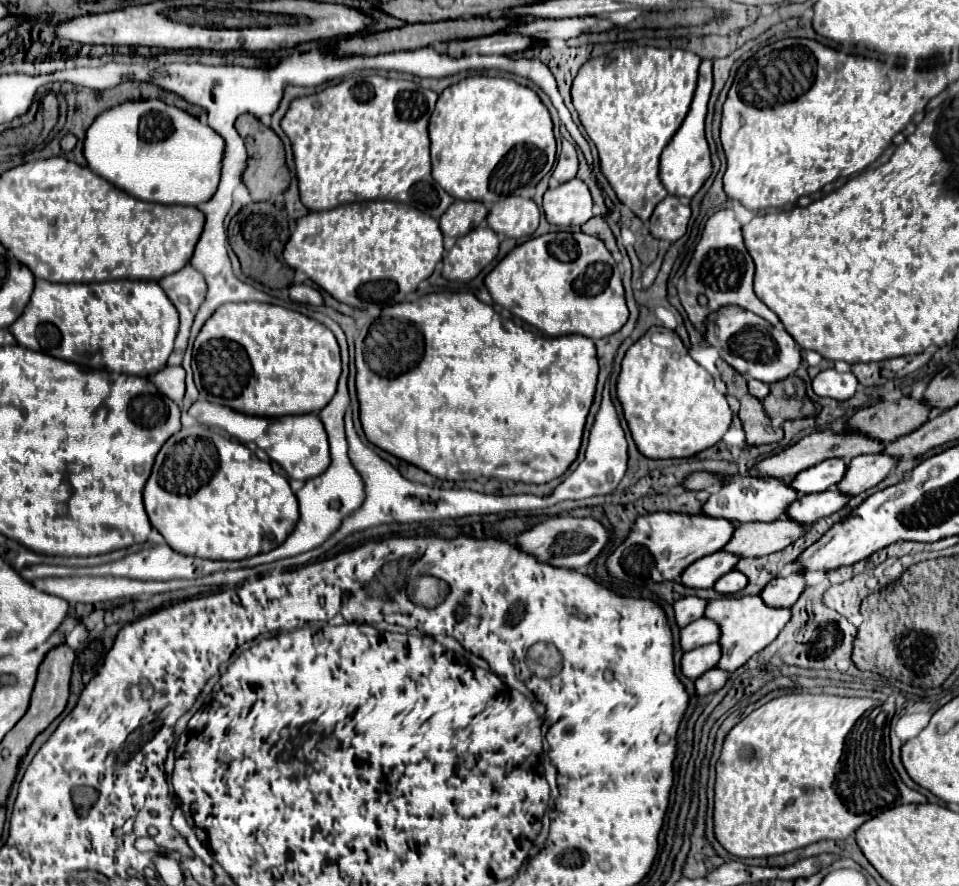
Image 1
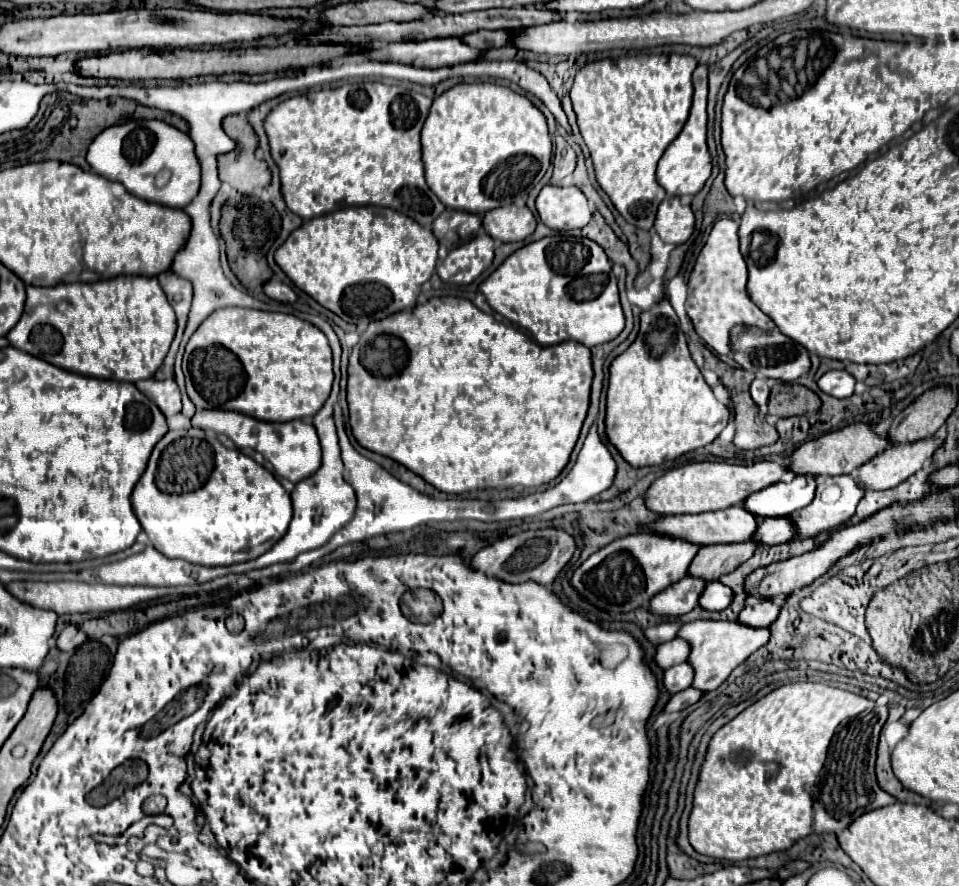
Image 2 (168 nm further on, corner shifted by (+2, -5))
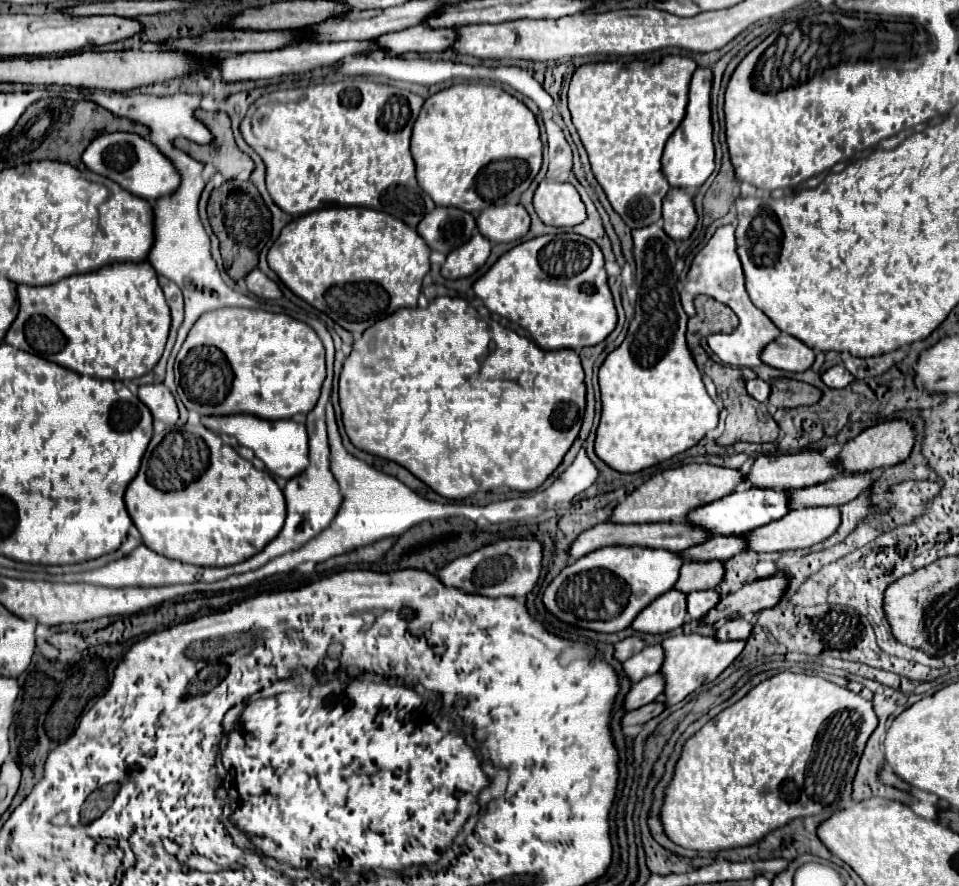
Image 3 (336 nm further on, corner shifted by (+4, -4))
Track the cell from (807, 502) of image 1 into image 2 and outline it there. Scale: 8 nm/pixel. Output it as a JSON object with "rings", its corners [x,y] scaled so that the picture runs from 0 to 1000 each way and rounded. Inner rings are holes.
{"rings":[[[801,585],[795,587],[795,591],[790,591],[790,600],[782,609],[786,609],[790,616],[807,616],[822,612],[826,605],[828,594],[824,585]]]}

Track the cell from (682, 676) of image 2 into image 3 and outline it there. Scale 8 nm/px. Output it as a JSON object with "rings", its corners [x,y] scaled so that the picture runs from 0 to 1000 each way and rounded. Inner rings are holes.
{"rings":[[[684,760],[684,762],[676,762],[674,766],[665,769],[659,780],[653,784],[653,800],[659,802],[659,800],[665,800],[669,796],[676,796],[680,793],[686,784],[692,782],[692,762],[690,760]]]}

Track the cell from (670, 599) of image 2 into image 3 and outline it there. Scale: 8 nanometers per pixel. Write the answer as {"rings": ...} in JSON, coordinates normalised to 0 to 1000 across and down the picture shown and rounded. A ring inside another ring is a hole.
{"rings":[[[699,665],[697,669],[684,674],[667,694],[661,699],[659,708],[665,714],[694,714],[713,703],[715,696],[715,669]]]}

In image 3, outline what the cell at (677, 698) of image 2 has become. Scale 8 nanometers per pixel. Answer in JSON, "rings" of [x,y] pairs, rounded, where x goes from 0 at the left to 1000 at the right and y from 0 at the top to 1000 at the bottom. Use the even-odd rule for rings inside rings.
{"rings":[[[676,793],[676,796],[667,798],[667,800],[661,800],[661,802],[653,805],[653,809],[649,812],[649,818],[651,818],[651,821],[655,821],[655,818],[674,816],[674,814],[678,814],[678,812],[686,809],[692,800],[694,800],[694,796],[690,796],[690,793]]]}

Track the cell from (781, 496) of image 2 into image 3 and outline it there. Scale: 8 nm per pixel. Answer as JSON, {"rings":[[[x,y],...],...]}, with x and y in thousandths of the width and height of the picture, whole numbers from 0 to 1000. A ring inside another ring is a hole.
{"rings":[[[774,550],[774,552],[776,554],[765,554],[763,559],[747,568],[730,572],[730,577],[722,577],[722,581],[717,581],[715,586],[719,590],[734,595],[742,604],[774,604],[774,602],[786,599],[788,595],[815,586],[824,577],[824,554],[790,552],[790,550]]]}

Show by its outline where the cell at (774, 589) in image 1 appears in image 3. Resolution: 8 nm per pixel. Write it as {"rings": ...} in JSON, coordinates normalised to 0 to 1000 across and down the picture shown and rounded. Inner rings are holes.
{"rings":[[[761,699],[749,712],[749,721],[780,721],[784,714],[784,703],[778,699]]]}

